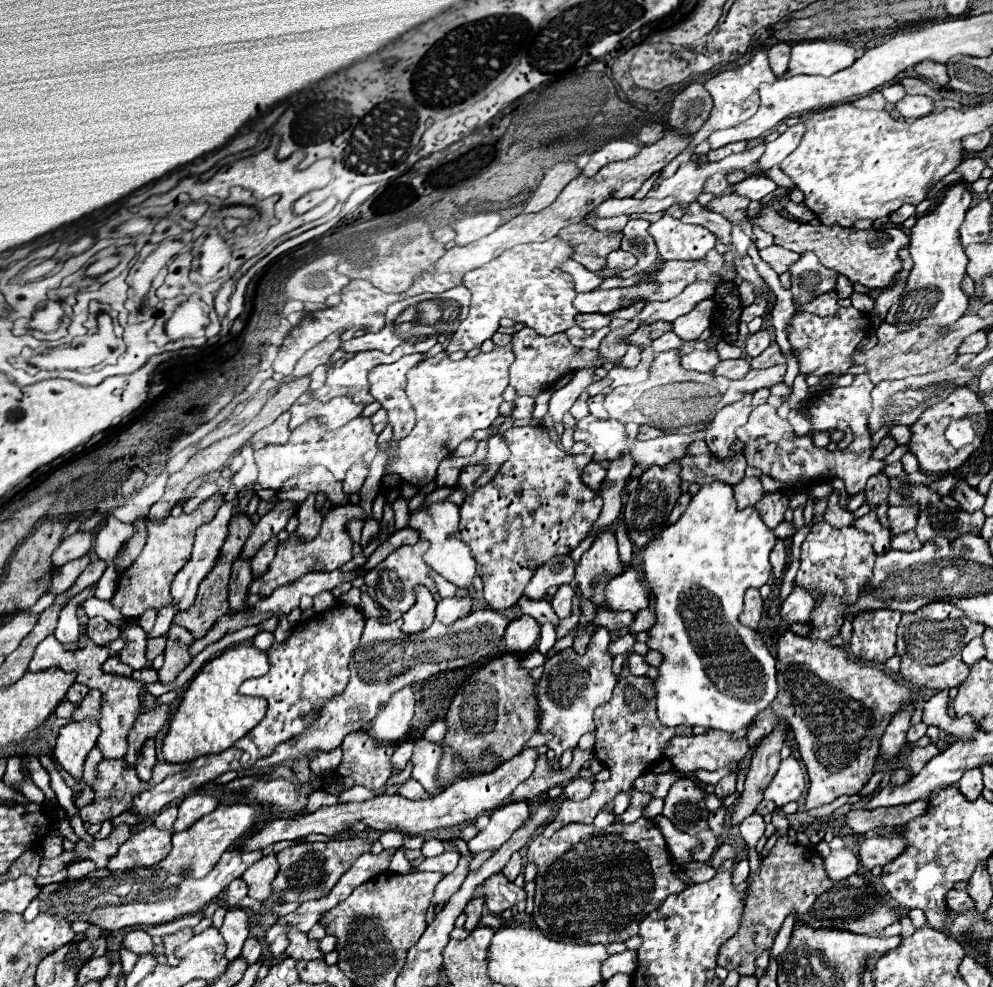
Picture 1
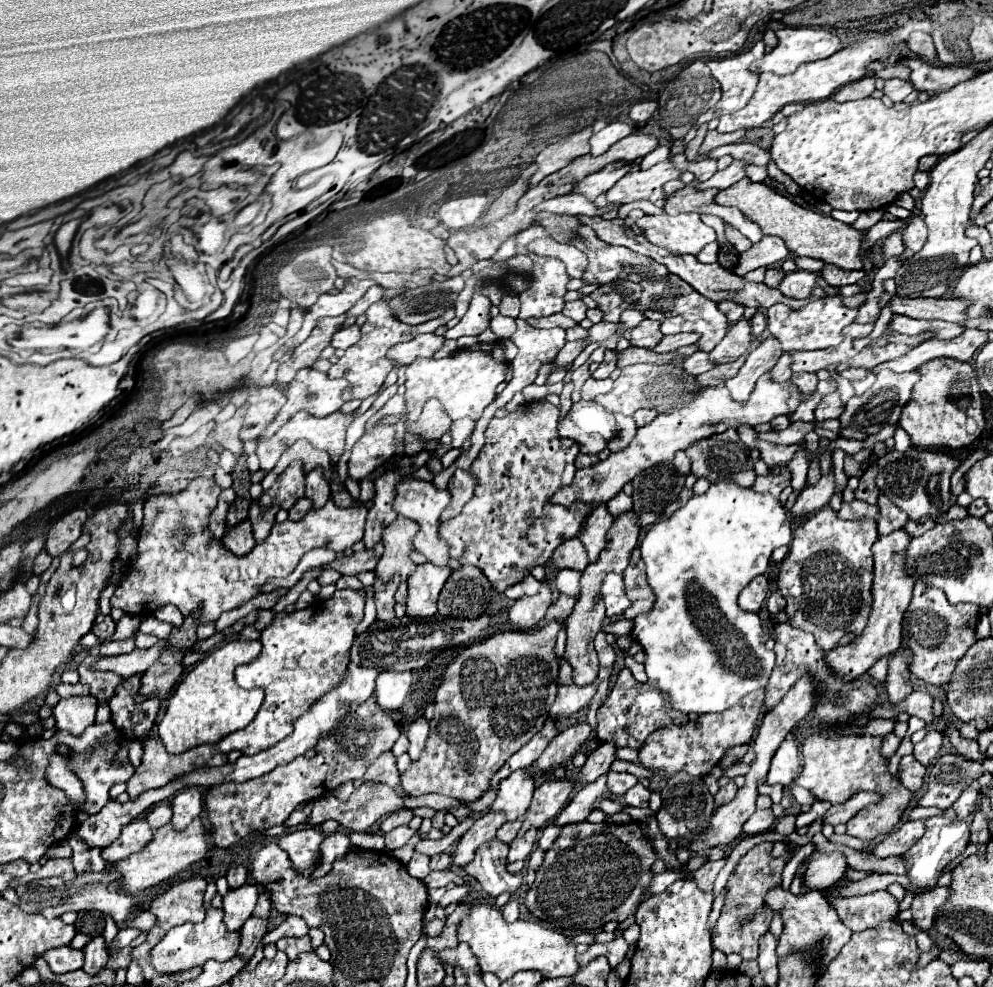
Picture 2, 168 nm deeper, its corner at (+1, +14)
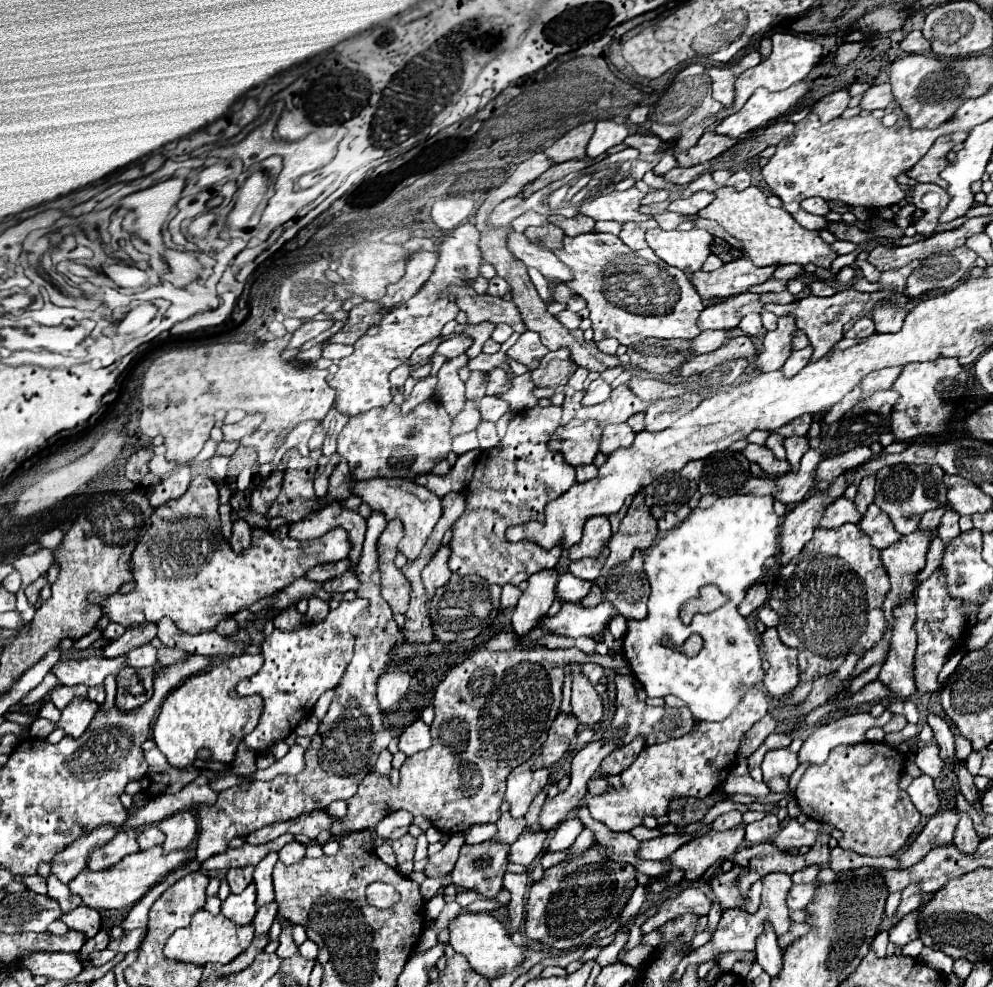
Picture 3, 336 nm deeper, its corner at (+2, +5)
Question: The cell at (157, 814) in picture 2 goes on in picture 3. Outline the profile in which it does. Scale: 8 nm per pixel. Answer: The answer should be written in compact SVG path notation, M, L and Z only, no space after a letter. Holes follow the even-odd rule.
M148 825L142 829L142 833L138 835L138 843L140 843L140 849L144 851L146 847L154 847L154 845L160 845L164 843L164 833L156 827L156 825Z

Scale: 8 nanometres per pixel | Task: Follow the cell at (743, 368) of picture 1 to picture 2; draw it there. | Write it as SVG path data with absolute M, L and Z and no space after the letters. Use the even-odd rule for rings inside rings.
M695 352L693 356L685 358L681 368L689 374L689 376L697 376L697 374L703 374L707 370L713 368L713 364L707 360L707 352Z

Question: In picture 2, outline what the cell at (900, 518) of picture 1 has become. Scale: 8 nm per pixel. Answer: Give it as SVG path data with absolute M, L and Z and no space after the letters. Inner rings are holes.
M879 496L879 502L877 502L877 506L879 506L879 512L881 512L881 516L879 516L879 520L877 520L877 524L879 524L879 534L881 536L887 536L887 534L891 534L891 532L895 532L895 530L901 530L903 526L905 526L905 522L909 520L907 518L907 514L903 514L887 496Z

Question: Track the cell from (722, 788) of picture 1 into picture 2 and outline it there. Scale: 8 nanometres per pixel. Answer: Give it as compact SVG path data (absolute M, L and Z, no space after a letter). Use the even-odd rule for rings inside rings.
M729 782L727 786L721 786L719 792L715 794L715 808L719 808L719 806L731 802L731 798L735 798L735 794L737 794L737 786L735 786L735 782Z

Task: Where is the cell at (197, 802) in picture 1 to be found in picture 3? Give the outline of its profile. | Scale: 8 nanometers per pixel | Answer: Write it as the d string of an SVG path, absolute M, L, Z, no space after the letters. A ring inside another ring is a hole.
M190 809L178 811L172 817L166 817L158 823L158 827L164 831L166 841L164 841L164 851L174 851L174 849L182 849L188 847L194 839L196 839L196 831L198 831L198 823L196 823L196 815Z

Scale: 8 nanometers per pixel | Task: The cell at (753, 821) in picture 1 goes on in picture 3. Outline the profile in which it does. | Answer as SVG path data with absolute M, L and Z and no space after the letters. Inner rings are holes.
M768 813L762 821L746 825L746 841L750 843L764 843L770 841L780 831L780 823L774 813Z

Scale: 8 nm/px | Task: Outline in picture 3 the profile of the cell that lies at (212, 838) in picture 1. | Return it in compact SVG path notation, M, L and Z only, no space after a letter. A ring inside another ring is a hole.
M156 845L146 851L126 855L126 859L122 859L120 863L116 863L106 871L90 871L90 869L82 871L82 875L76 875L70 881L70 891L76 891L76 895L82 897L84 905L94 909L126 909L138 903L152 887L162 883L162 879L166 879L168 873L186 865L188 859L190 859L190 849L164 853L162 845Z

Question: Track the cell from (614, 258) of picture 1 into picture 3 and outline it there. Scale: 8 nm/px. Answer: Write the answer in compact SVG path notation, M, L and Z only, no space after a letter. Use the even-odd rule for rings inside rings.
M586 233L564 237L564 247L554 253L574 271L574 279L566 285L588 301L594 341L616 337L622 345L630 345L644 337L694 339L702 333L698 327L702 297L684 271L664 263L652 249L632 251L616 235Z

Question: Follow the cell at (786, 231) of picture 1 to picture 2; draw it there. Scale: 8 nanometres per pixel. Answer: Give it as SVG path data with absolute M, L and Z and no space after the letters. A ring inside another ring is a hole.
M741 178L735 182L731 188L721 190L715 196L715 202L721 206L737 206L745 218L755 222L765 236L779 236L791 254L795 256L809 256L809 258L819 258L827 264L835 264L839 268L849 268L849 270L861 270L863 262L859 258L859 244L863 232L813 210L801 208L793 200L773 192L765 184L751 182L749 178Z

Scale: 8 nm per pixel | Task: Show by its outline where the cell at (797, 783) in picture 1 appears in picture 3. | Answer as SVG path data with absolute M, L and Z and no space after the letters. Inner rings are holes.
M776 749L768 751L764 761L762 761L762 773L764 773L764 783L770 783L774 777L784 777L790 779L790 775L798 767L798 755L788 751L788 749Z

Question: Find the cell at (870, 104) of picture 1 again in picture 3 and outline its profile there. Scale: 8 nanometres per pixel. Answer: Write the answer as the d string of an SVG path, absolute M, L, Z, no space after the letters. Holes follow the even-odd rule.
M836 91L836 93L830 93L824 99L820 99L812 107L812 111L820 117L822 123L828 123L834 117L840 117L842 115L842 111L848 107L850 99L852 99L852 95L848 91Z

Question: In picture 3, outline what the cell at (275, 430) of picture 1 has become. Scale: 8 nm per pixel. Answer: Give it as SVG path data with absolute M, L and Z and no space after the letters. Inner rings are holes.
M248 413L242 421L234 423L234 425L224 425L222 431L224 431L224 441L240 441L248 435L252 435L264 421L264 415L262 413Z

